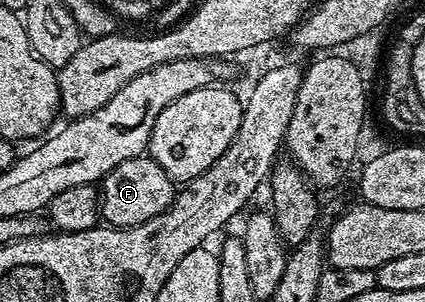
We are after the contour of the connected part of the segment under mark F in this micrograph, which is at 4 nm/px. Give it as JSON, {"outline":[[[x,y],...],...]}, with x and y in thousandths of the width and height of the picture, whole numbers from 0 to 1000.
{"outline":[[[332,513],[315,526],[296,526],[296,540],[278,540],[278,553],[268,553],[268,566],[259,566],[245,586],[233,715],[242,728],[247,719],[254,728],[247,735],[264,752],[344,738],[344,725],[362,725],[362,712],[400,689],[407,649],[405,589],[360,520]]]}

